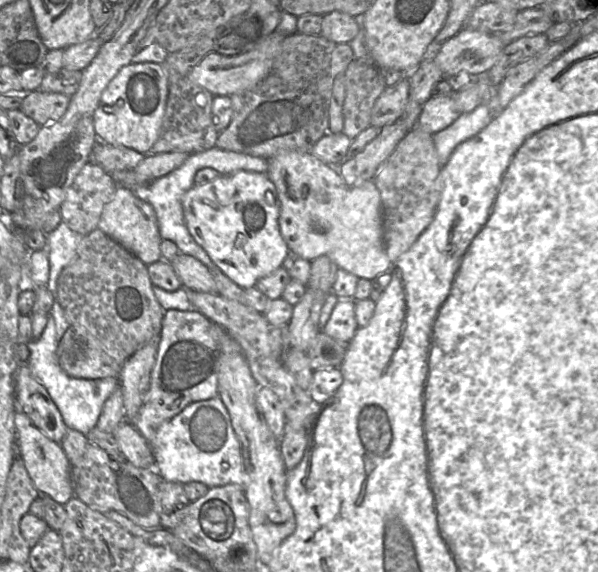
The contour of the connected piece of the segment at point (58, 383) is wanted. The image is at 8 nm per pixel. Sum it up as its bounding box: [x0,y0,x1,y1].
[27,313,120,435]

